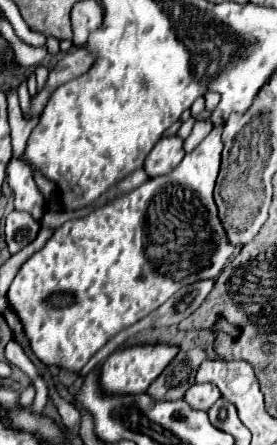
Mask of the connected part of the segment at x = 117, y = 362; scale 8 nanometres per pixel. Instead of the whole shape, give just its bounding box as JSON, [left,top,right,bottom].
[100,343,180,393]

